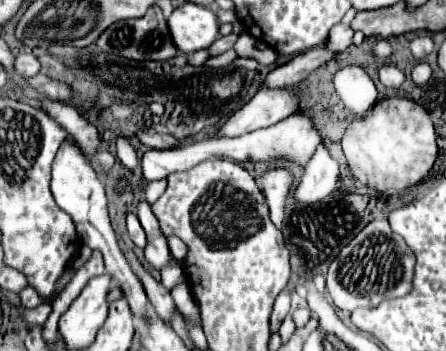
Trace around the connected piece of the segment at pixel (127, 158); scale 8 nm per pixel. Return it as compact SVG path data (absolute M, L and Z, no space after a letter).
M123 137L117 138L116 153L122 164L129 170L133 170L139 163L135 149Z

